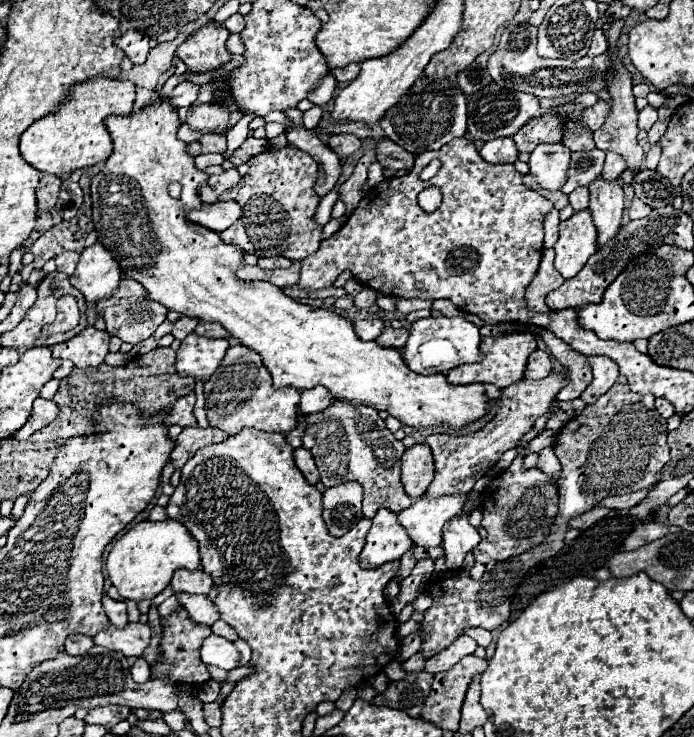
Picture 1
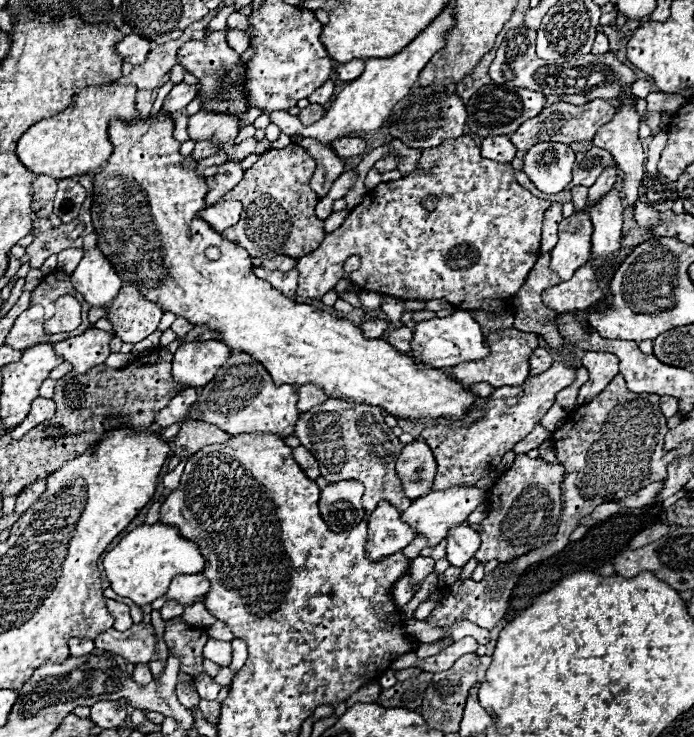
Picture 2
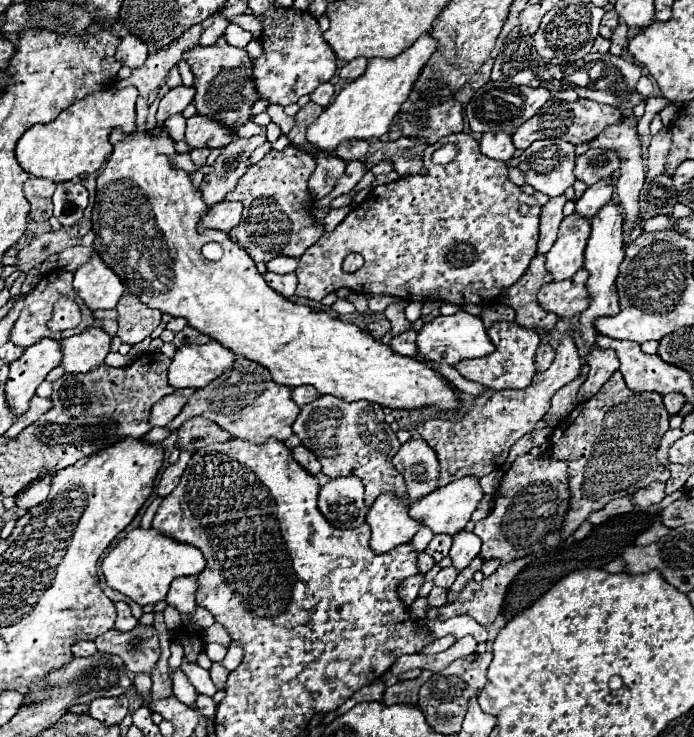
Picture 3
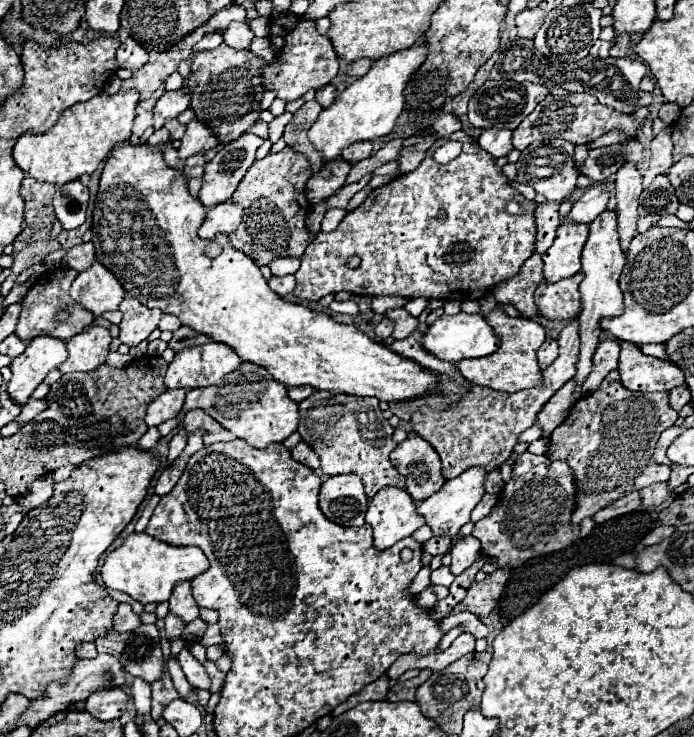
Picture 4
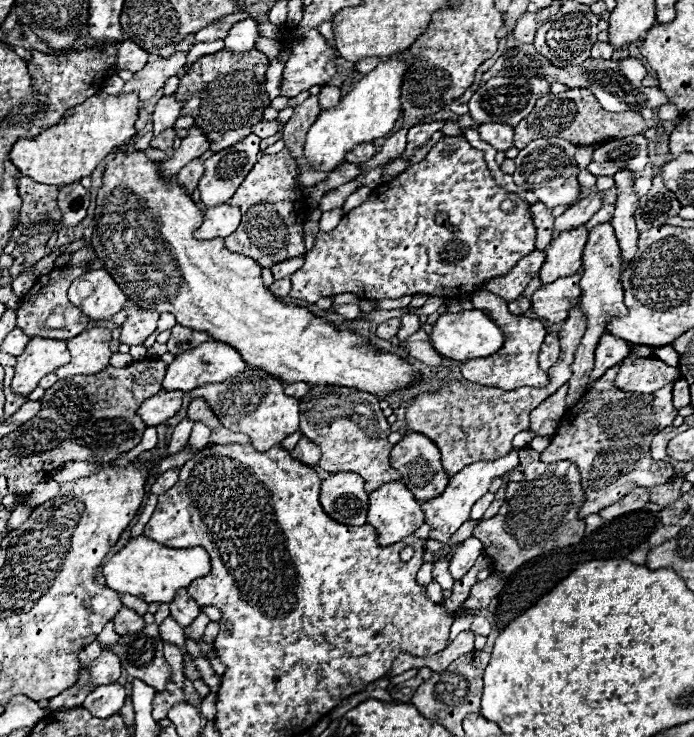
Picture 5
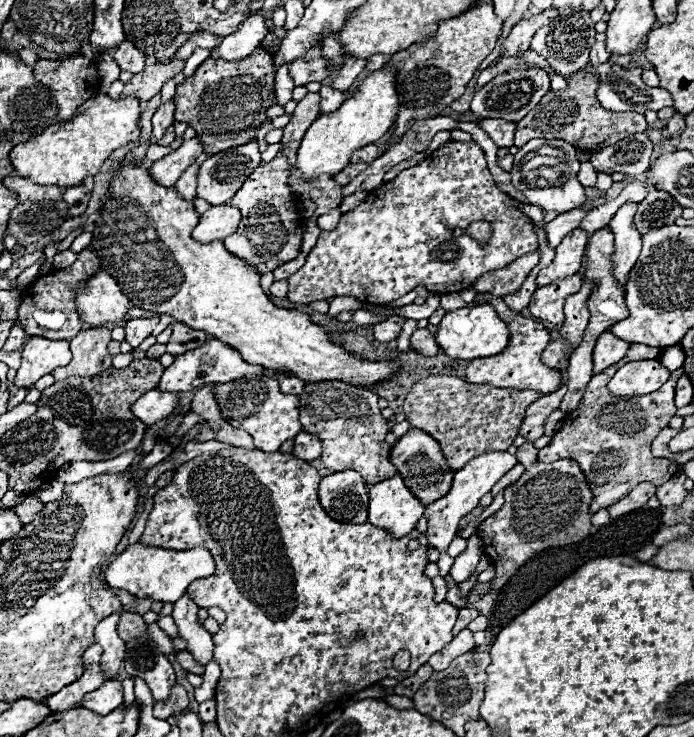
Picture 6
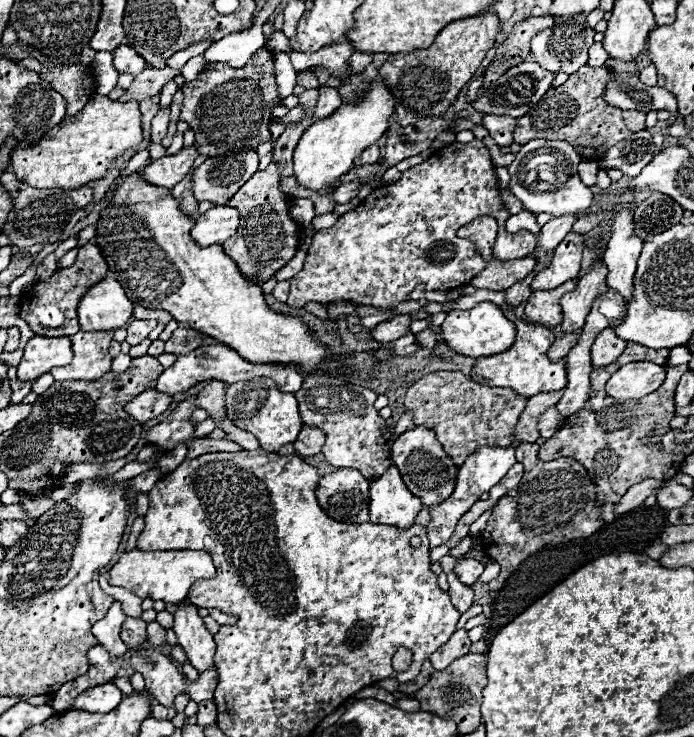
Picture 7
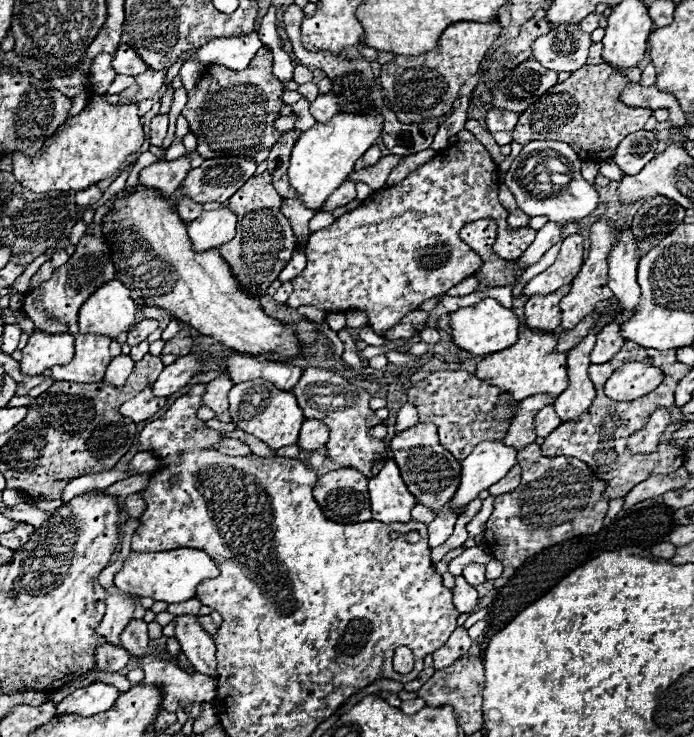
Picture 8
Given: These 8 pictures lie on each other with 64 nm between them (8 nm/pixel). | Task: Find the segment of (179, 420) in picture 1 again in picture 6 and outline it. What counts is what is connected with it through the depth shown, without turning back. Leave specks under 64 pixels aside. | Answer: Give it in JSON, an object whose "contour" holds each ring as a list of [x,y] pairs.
{"contour":[[[150,390],[132,404],[132,414],[136,418],[140,418],[144,424],[154,424],[154,422],[166,418],[176,406],[178,406],[176,392]]]}

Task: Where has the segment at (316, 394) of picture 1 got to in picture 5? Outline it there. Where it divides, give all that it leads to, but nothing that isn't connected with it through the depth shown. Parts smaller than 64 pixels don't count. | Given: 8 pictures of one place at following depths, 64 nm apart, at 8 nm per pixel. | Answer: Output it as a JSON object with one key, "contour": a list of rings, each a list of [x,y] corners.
{"contour":[[[292,382],[292,384],[284,384],[284,390],[286,390],[288,396],[302,398],[308,392],[308,384],[304,384],[304,382]]]}

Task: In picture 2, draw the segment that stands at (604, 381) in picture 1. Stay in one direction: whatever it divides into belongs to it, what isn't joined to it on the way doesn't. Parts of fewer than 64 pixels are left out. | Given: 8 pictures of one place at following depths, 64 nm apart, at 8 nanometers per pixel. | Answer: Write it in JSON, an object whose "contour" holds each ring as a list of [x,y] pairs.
{"contour":[[[586,352],[582,364],[588,368],[590,380],[580,388],[578,404],[586,404],[596,398],[596,394],[600,394],[600,390],[604,390],[604,386],[608,386],[608,382],[618,374],[618,358],[614,354]]]}

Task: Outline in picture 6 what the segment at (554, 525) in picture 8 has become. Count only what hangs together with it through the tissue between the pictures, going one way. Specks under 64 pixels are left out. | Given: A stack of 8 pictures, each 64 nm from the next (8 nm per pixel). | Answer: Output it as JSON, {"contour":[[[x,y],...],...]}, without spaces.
{"contour":[[[524,442],[516,450],[518,462],[524,464],[524,474],[504,492],[504,506],[486,518],[476,530],[484,542],[484,552],[496,566],[496,576],[490,582],[492,590],[500,590],[512,578],[512,574],[538,552],[550,546],[580,542],[592,530],[592,490],[588,488],[580,466],[570,458],[544,464],[538,462],[536,456],[538,448],[534,448],[530,442]]]}

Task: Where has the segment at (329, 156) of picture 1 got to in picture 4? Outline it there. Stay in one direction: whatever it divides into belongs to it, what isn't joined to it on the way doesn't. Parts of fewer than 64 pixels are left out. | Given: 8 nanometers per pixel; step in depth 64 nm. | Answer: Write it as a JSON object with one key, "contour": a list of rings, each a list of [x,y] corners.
{"contour":[[[340,160],[340,162],[332,162],[332,166],[322,166],[320,174],[312,176],[306,184],[306,196],[312,204],[332,196],[338,188],[344,186],[346,176],[350,174],[352,164]]]}

